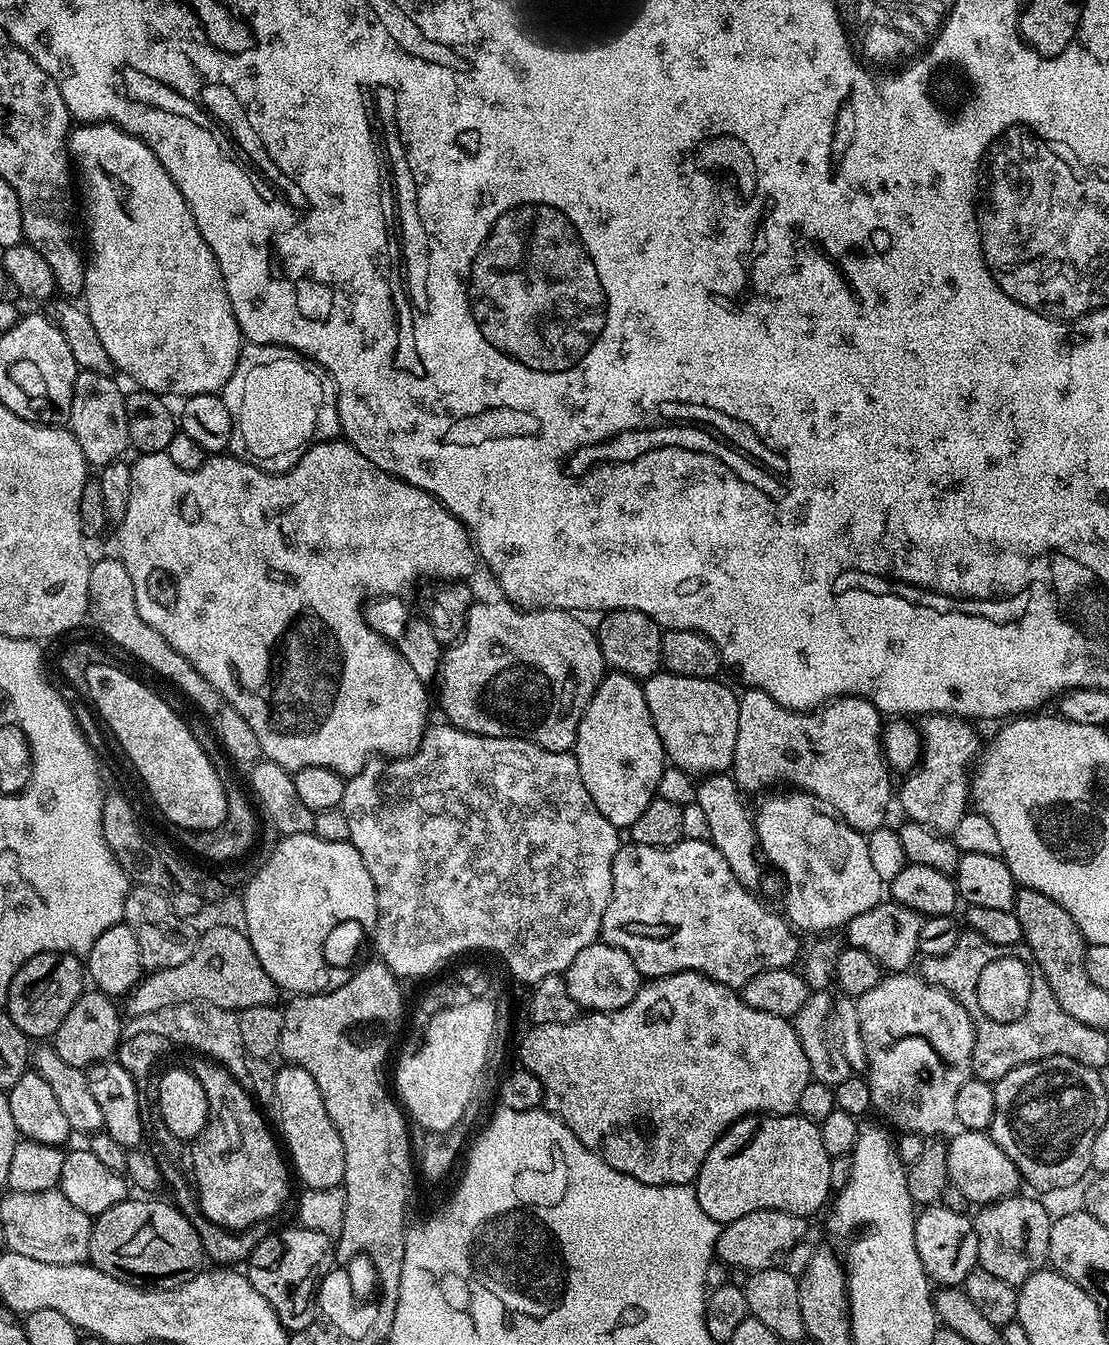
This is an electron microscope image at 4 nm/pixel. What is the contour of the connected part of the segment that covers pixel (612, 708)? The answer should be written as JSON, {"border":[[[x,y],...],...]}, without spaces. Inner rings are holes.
{"border":[[[615,670],[609,671],[597,686],[596,692],[590,698],[588,709],[582,714],[580,725],[578,726],[578,734],[576,735],[576,747],[574,755],[578,762],[578,770],[582,774],[582,782],[586,786],[586,790],[590,794],[590,798],[594,802],[594,806],[598,806],[598,810],[602,814],[602,818],[606,818],[617,830],[631,829],[632,823],[638,818],[638,814],[642,814],[642,810],[646,810],[646,806],[650,806],[652,800],[657,799],[656,791],[658,790],[658,782],[662,778],[666,767],[666,757],[664,755],[664,747],[658,738],[658,730],[654,726],[654,722],[650,718],[650,710],[646,706],[646,698],[644,697],[644,686],[641,681],[634,676],[628,676],[624,672]]]}

